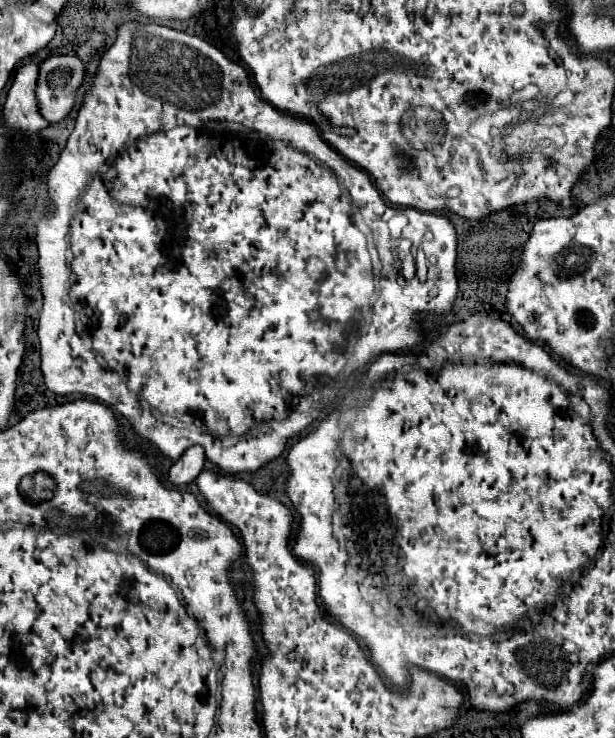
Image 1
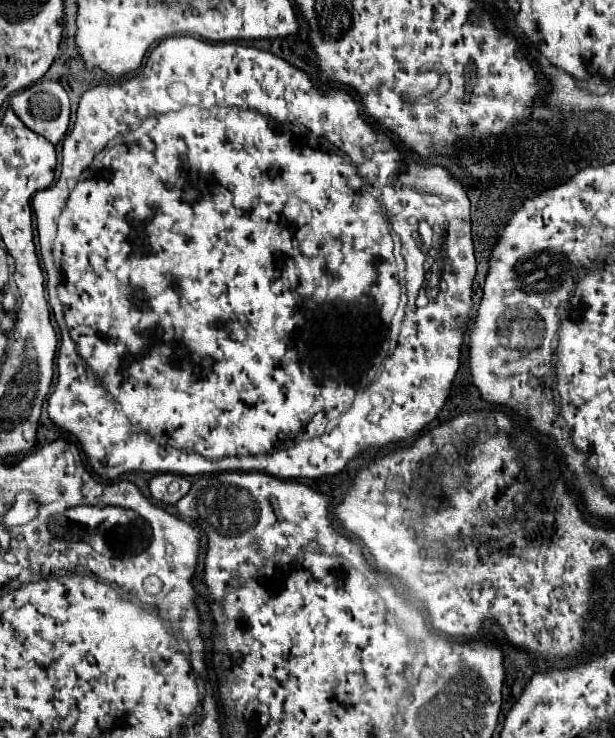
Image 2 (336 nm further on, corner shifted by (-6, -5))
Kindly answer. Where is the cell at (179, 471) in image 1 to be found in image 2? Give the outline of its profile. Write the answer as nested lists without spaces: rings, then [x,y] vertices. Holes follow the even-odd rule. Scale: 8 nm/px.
[[[159,473],[159,475],[155,475],[155,477],[149,481],[149,493],[151,493],[151,497],[153,497],[155,501],[161,501],[161,503],[177,503],[177,501],[189,491],[189,487],[191,487],[191,483],[189,483],[185,477],[173,475],[173,473]],[[171,481],[179,481],[181,489],[179,489],[177,493],[169,493],[169,491],[167,491],[167,485],[169,485]]]

